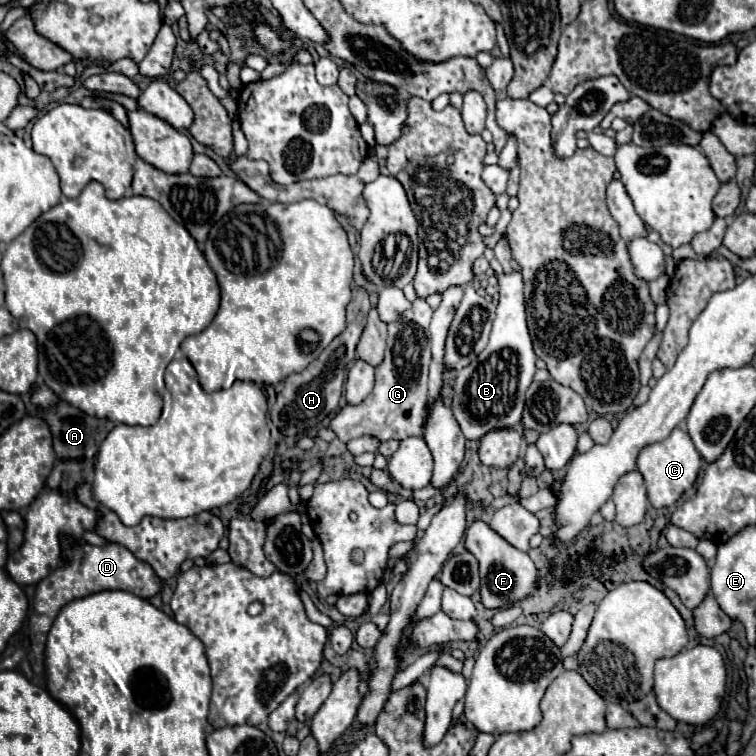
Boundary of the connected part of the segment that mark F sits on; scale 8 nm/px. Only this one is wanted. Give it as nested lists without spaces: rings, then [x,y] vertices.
[[[477,519],[469,525],[465,535],[465,549],[473,553],[479,561],[479,573],[481,573],[481,601],[489,609],[503,609],[513,605],[515,601],[525,599],[535,591],[537,585],[537,569],[527,553],[519,553],[513,545],[507,545],[507,541],[495,533],[485,521]]]

